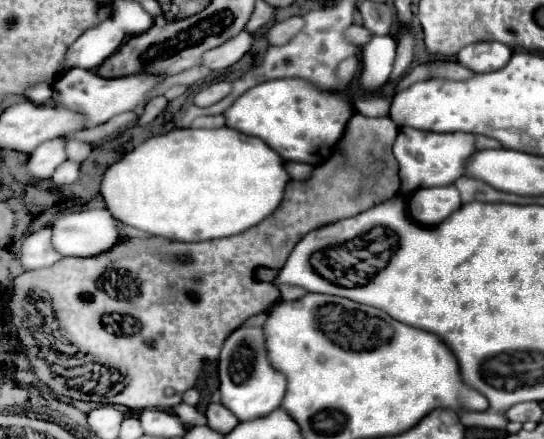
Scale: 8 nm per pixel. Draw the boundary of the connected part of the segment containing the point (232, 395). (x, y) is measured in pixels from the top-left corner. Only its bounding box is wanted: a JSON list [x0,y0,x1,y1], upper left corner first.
[219,328,285,422]

